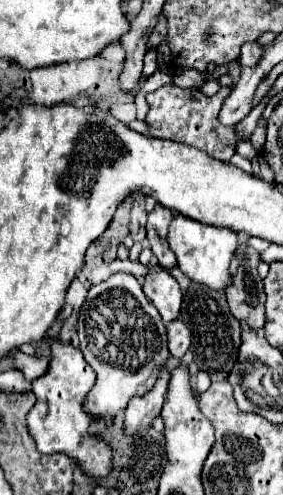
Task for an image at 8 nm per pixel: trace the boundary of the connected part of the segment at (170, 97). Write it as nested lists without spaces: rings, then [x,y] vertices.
[[[173,83],[163,85],[161,89],[157,89],[153,93],[147,93],[149,113],[147,113],[145,121],[149,125],[149,135],[197,147],[201,151],[207,151],[207,155],[227,163],[231,159],[231,155],[235,153],[235,145],[237,145],[233,127],[223,127],[217,121],[217,115],[221,111],[221,105],[227,95],[229,95],[229,87],[221,87],[219,93],[209,97],[201,89],[181,89]]]

